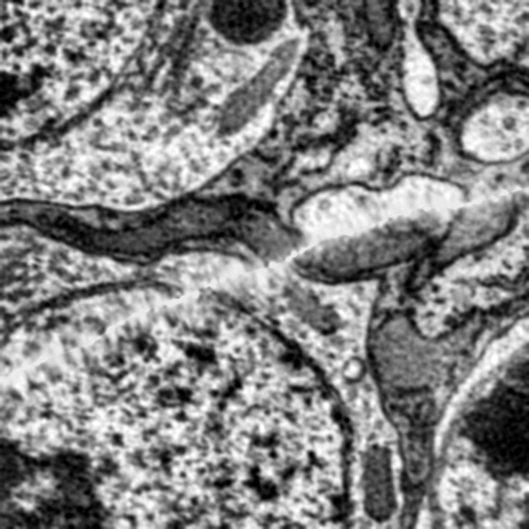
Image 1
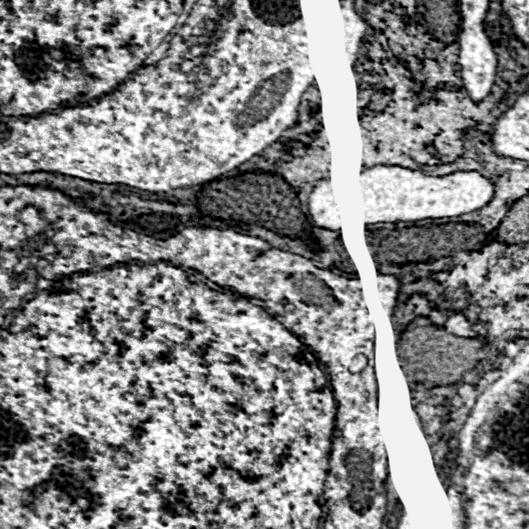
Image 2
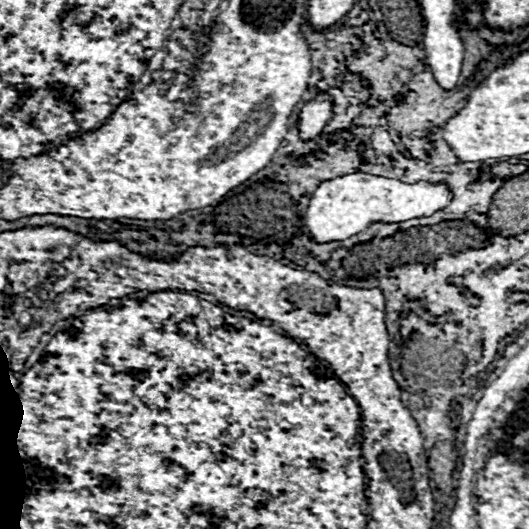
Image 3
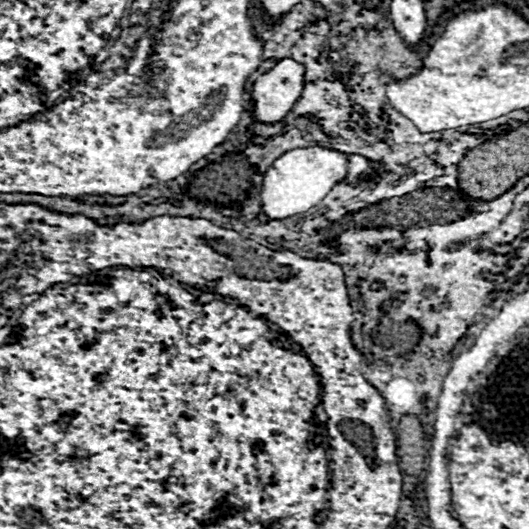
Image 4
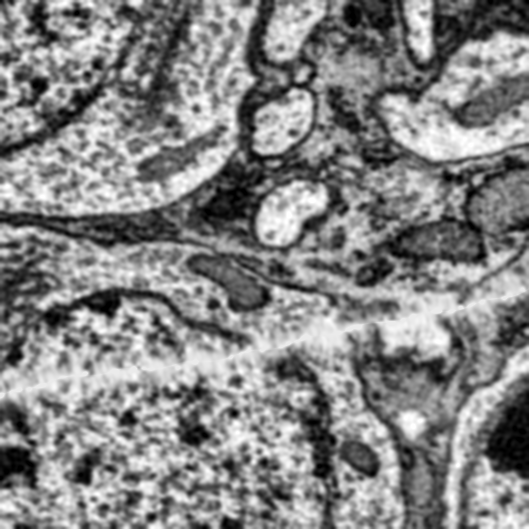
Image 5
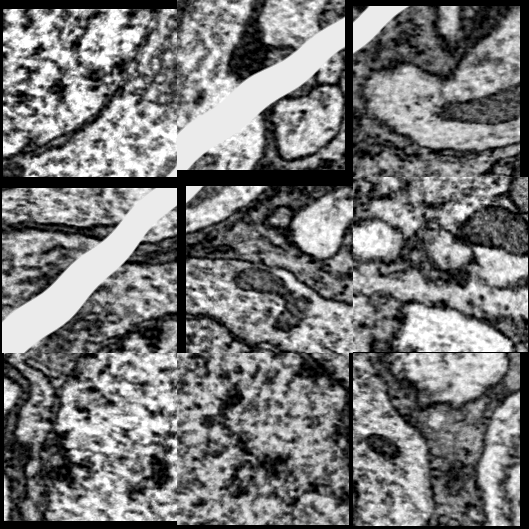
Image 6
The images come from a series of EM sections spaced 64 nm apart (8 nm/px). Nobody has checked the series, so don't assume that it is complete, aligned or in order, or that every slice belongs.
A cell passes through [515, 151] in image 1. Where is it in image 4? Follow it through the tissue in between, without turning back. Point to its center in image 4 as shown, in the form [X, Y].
[487, 63]

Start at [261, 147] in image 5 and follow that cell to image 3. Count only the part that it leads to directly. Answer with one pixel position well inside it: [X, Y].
[312, 122]

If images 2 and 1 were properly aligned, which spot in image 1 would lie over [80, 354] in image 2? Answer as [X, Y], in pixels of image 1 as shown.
[76, 376]

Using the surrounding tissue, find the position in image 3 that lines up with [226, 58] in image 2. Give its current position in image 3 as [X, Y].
[215, 80]

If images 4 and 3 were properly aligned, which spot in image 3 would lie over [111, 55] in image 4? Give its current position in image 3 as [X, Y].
[150, 79]

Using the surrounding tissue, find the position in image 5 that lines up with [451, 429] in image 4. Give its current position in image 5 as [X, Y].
[459, 461]

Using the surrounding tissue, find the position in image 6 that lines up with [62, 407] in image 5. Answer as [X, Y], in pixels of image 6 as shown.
[107, 423]

